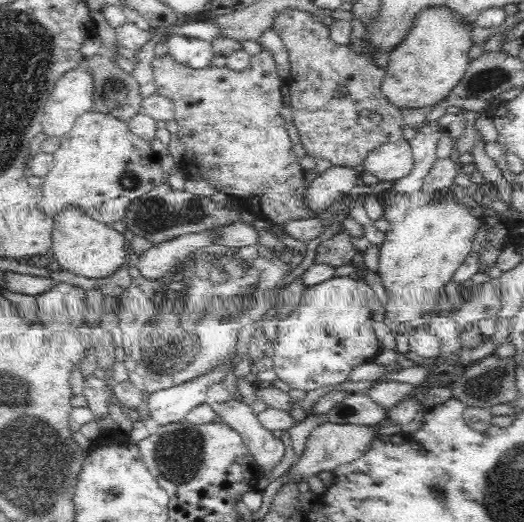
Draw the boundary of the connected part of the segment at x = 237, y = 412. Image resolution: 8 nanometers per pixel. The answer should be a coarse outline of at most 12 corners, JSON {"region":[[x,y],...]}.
{"region":[[231,399],[212,405],[220,420],[238,431],[261,474],[267,475],[284,458],[282,439],[258,421],[254,409]]}

